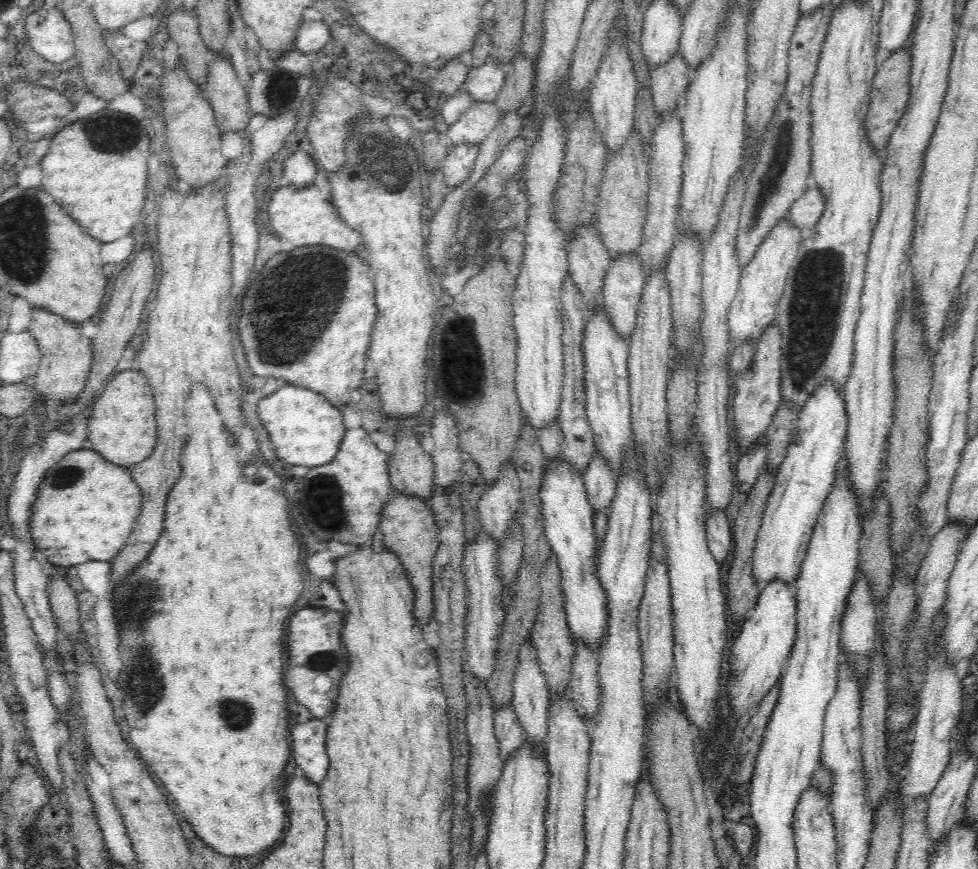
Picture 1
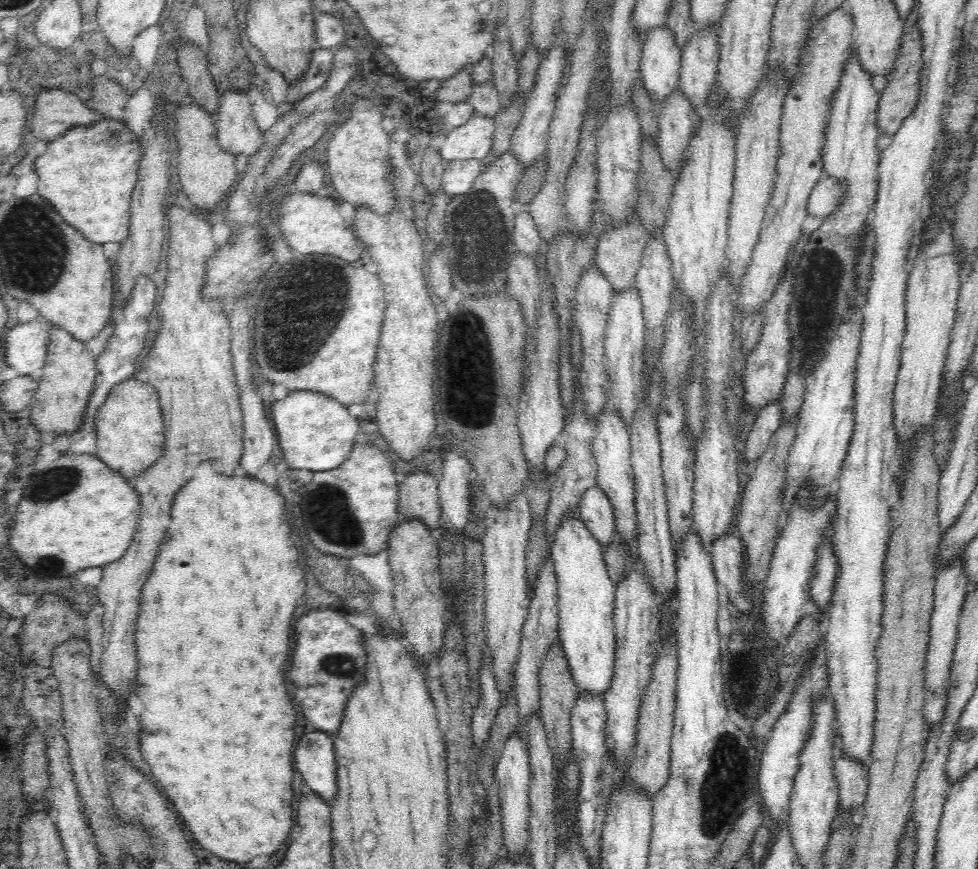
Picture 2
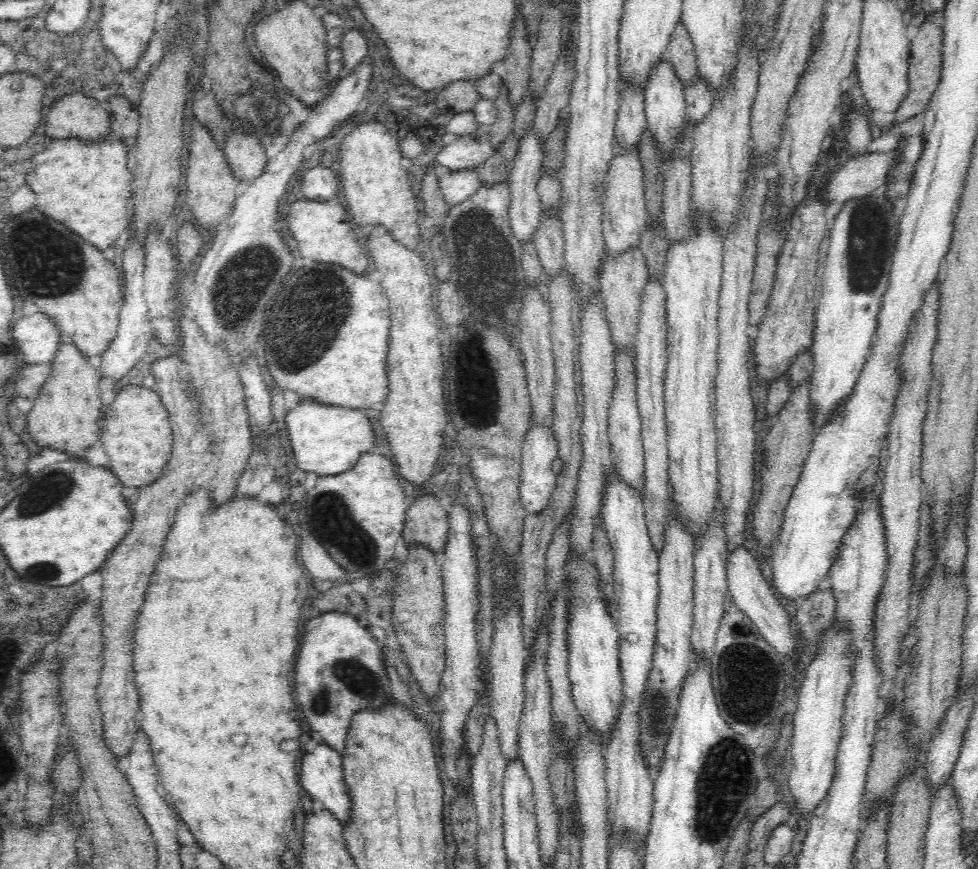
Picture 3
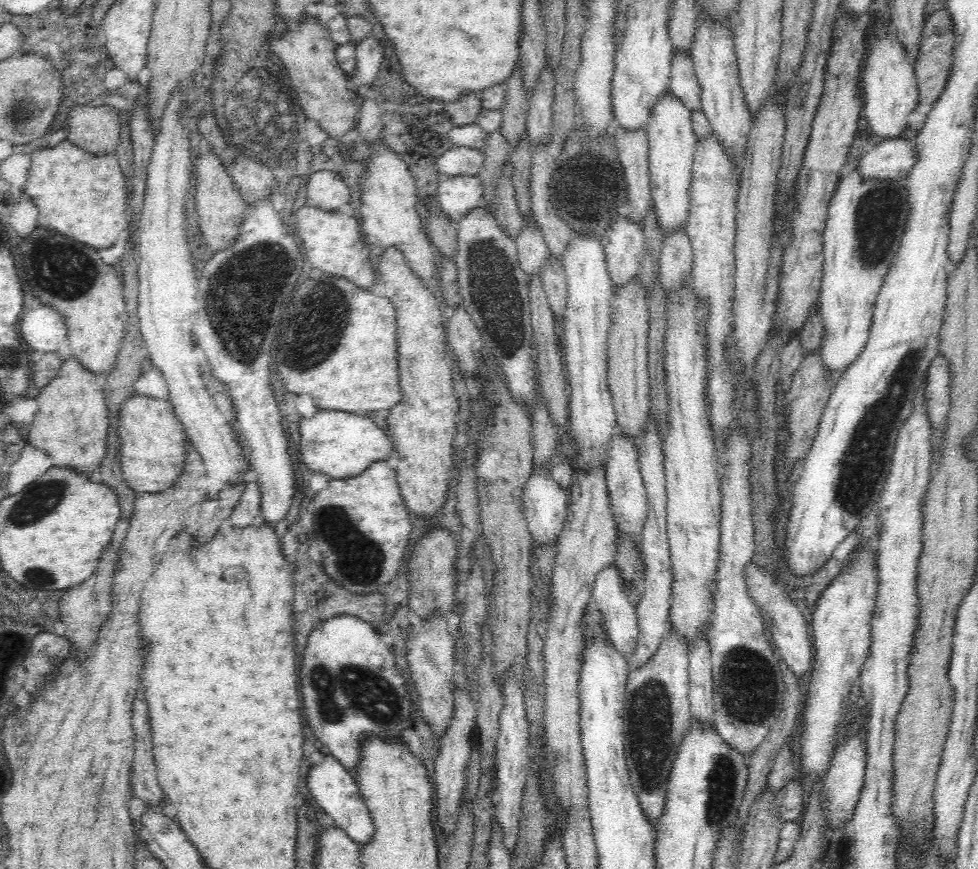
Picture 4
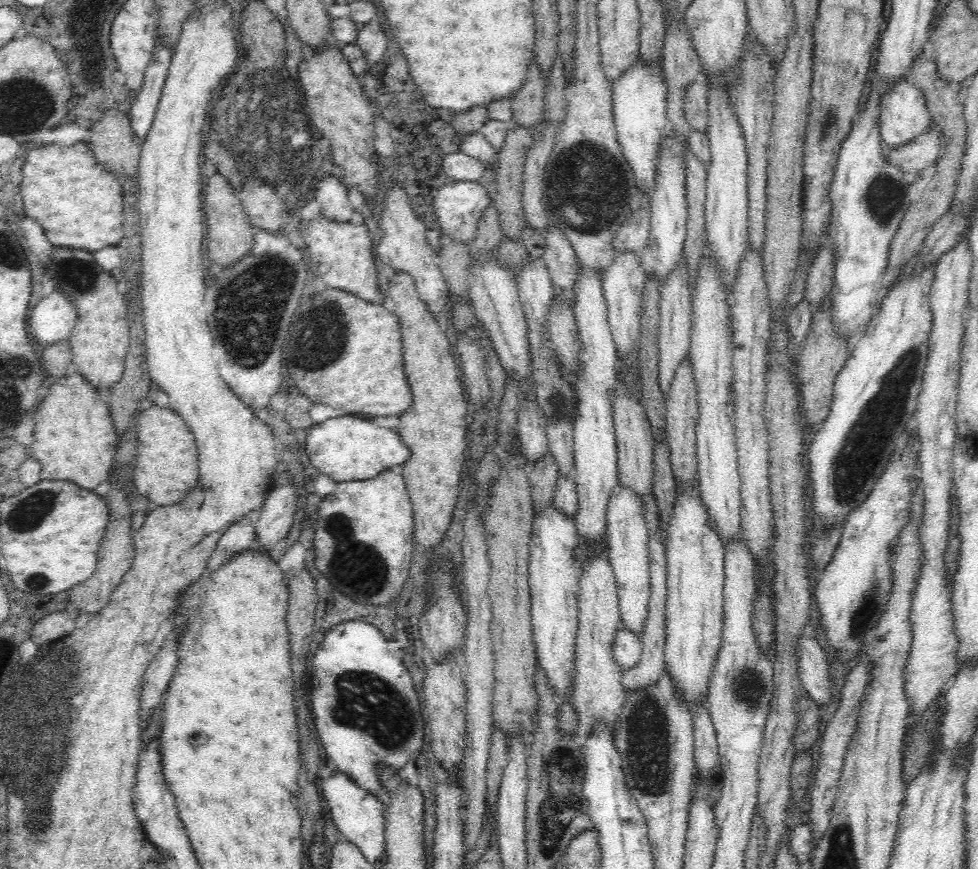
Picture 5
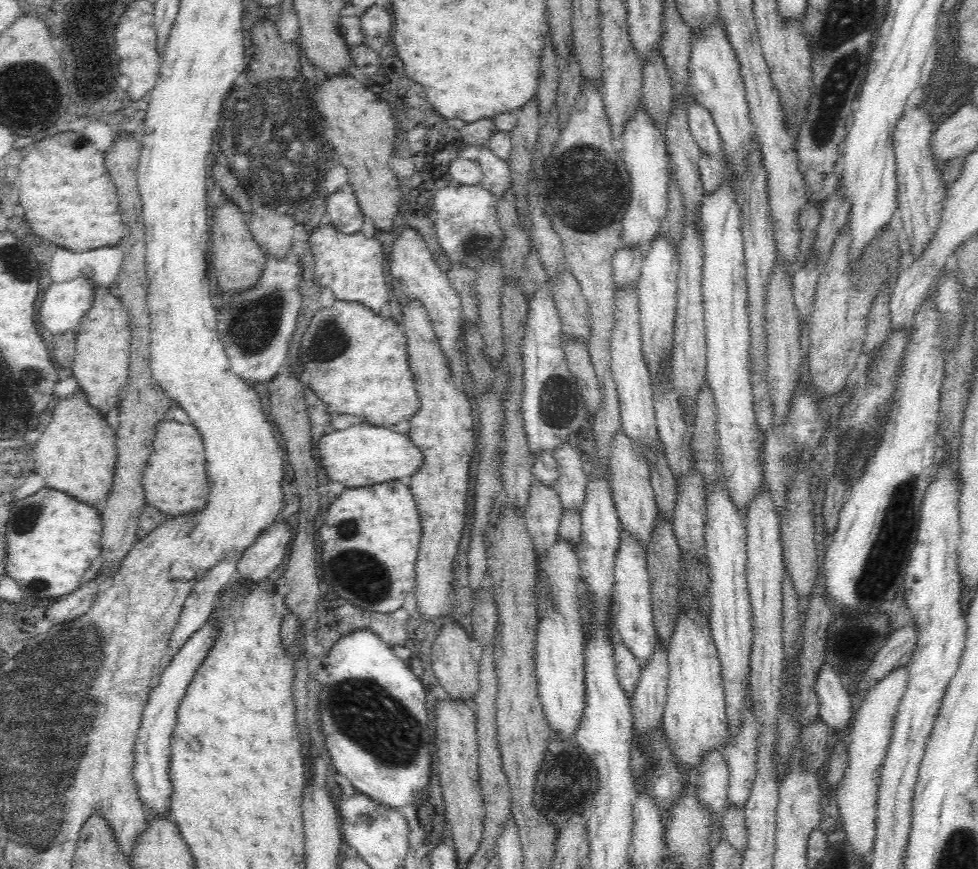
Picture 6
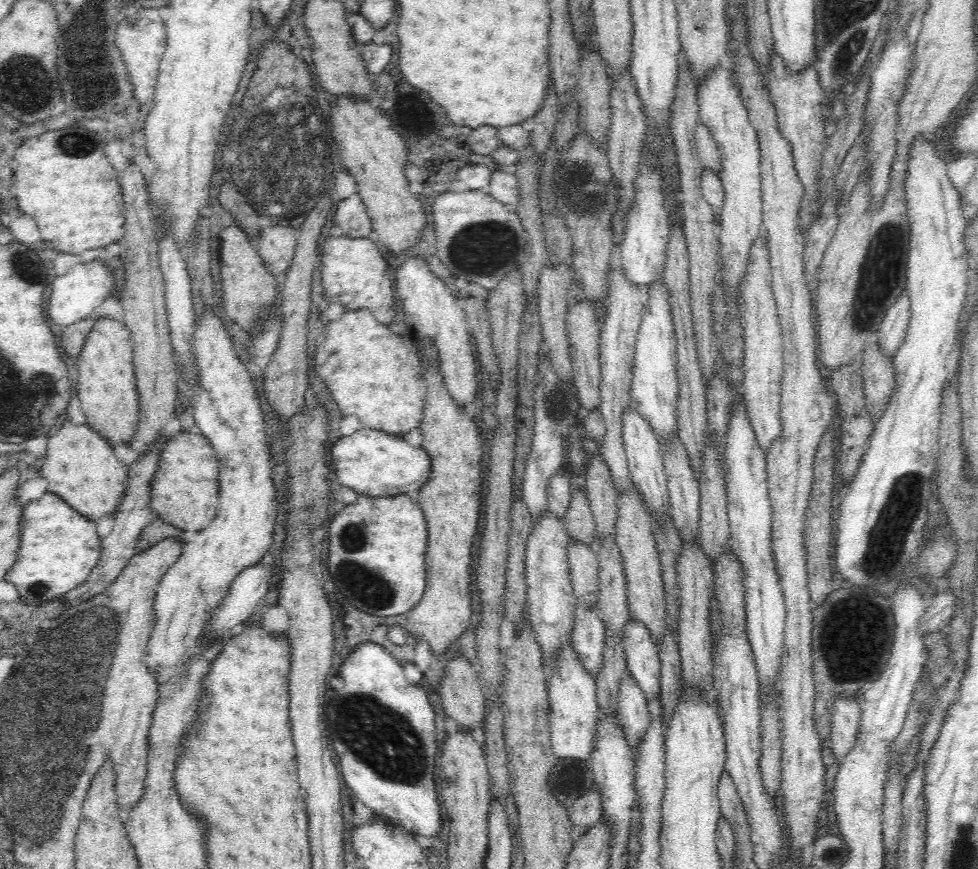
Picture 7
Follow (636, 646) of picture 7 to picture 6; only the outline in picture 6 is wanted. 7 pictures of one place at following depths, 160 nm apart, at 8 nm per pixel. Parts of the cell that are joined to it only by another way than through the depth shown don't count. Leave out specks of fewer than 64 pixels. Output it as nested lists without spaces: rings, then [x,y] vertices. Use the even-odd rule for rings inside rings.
[[[621,530],[618,551],[615,557],[615,614],[614,630],[620,639],[634,654],[637,661],[642,665],[652,656],[654,644],[656,644],[657,630],[653,625],[651,585],[649,584],[647,545],[638,541],[632,533]]]

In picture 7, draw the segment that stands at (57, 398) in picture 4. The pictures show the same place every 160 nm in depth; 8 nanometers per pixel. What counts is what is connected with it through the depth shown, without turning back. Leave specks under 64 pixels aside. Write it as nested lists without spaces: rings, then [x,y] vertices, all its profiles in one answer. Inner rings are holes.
[[[66,415],[60,425],[54,429],[54,434],[46,438],[46,452],[44,452],[44,462],[39,467],[39,474],[47,480],[48,492],[63,498],[70,508],[82,516],[96,521],[102,514],[118,508],[127,483],[126,468],[127,466],[114,455],[113,445],[107,438],[86,424],[74,424]]]

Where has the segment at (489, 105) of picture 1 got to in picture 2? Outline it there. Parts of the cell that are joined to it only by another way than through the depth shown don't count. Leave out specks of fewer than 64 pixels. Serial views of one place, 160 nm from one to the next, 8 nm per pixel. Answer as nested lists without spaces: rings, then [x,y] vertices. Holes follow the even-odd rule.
[[[472,114],[463,125],[446,135],[446,140],[439,149],[445,161],[482,160],[490,152],[495,132],[494,120],[488,116]]]

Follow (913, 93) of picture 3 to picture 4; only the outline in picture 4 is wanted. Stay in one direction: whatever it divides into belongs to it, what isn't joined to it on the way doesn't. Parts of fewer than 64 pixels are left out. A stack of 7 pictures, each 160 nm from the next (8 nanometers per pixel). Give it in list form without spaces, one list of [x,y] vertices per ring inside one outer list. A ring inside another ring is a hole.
[[[946,9],[934,11],[931,15],[927,14],[920,34],[920,44],[918,44],[918,57],[915,66],[915,80],[917,83],[917,106],[924,104],[935,104],[941,96],[946,82],[949,80],[951,67],[953,66],[954,46],[954,23],[948,15]]]

